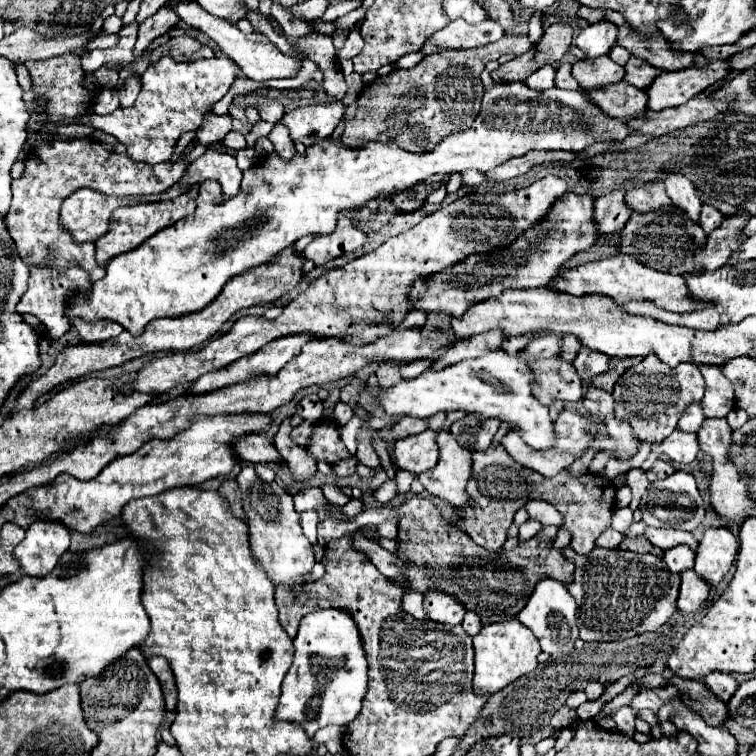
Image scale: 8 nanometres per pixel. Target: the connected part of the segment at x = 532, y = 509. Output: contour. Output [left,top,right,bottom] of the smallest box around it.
[525,502,561,526]

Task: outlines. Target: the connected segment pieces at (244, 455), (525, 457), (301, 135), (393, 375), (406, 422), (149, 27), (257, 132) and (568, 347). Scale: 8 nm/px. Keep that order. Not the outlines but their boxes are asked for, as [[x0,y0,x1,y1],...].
[[233,434,283,462],[501,410,597,478],[281,102,345,146],[377,360,401,386],[391,416,429,438],[135,10,179,56],[245,120,273,146],[561,334,581,362]]

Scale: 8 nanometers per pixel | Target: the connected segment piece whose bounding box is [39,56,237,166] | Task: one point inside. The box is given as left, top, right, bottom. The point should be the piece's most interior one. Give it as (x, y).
(174, 97)

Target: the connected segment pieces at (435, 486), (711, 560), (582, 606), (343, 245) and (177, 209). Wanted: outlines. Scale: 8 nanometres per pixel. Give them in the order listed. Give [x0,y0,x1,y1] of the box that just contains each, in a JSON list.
[[417,430,471,506],[693,528,737,588],[563,546,681,642],[303,216,367,266],[95,185,199,268]]

